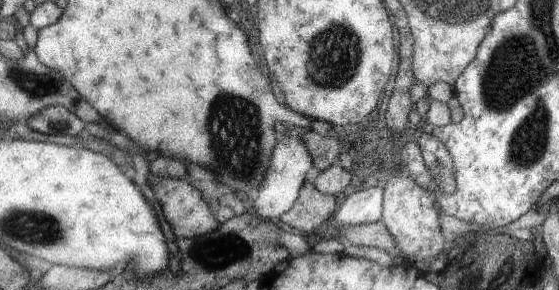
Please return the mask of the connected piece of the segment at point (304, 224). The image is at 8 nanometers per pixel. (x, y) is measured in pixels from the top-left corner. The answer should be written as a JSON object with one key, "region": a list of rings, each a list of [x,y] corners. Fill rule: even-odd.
{"region":[[[304,181],[294,204],[278,216],[279,225],[305,237],[320,230],[320,225],[336,211],[339,198],[319,193],[313,184]]]}

